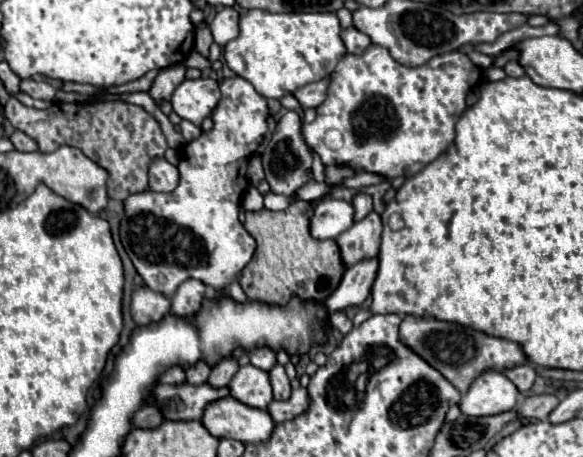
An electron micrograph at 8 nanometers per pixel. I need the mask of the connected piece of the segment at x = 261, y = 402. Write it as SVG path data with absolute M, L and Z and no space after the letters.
M252 364L238 368L238 372L232 376L228 384L228 390L232 398L252 408L264 410L272 400L272 388L270 388L268 374L264 370L258 370Z

